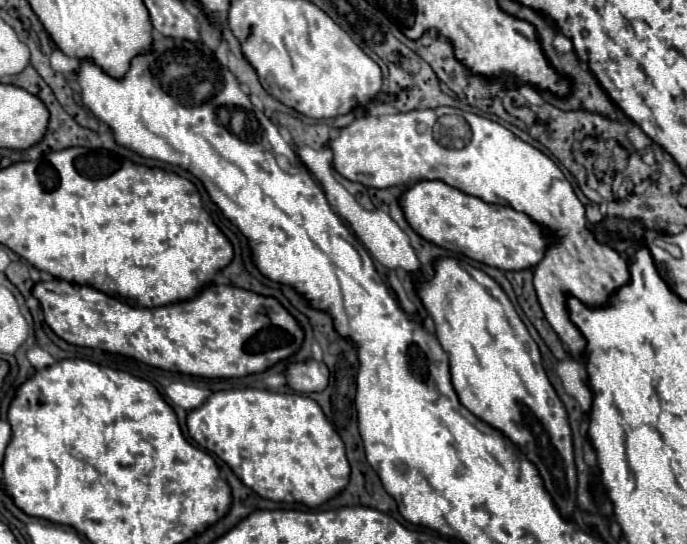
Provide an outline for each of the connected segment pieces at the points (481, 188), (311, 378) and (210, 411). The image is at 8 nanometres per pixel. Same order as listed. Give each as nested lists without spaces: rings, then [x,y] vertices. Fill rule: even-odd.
[[[446,106],[434,108],[434,110],[412,110],[412,112],[394,114],[394,116],[362,116],[362,118],[354,118],[348,126],[340,128],[338,136],[334,134],[330,138],[328,148],[334,154],[332,162],[334,162],[336,172],[342,174],[344,178],[352,180],[352,182],[364,184],[366,188],[410,186],[410,184],[416,184],[420,180],[442,180],[448,186],[462,190],[464,194],[482,198],[482,200],[492,202],[492,204],[502,202],[514,210],[520,210],[520,212],[528,214],[532,220],[536,220],[540,226],[544,226],[546,230],[554,232],[558,236],[558,242],[546,250],[544,260],[540,260],[540,264],[534,268],[534,288],[536,288],[538,300],[542,304],[542,310],[546,314],[546,320],[556,330],[560,340],[566,342],[566,346],[570,348],[570,352],[576,358],[584,356],[586,340],[584,340],[582,332],[578,332],[578,328],[572,324],[566,300],[570,296],[574,296],[588,308],[602,308],[618,288],[622,288],[630,282],[628,262],[618,252],[614,252],[610,246],[598,244],[594,240],[594,234],[590,232],[588,220],[584,216],[584,206],[576,198],[570,182],[564,178],[560,168],[546,154],[542,154],[534,146],[522,142],[510,130],[500,126],[498,122],[492,122],[488,118],[482,118],[482,116],[476,116],[470,112],[462,112],[458,108],[446,108]],[[444,114],[462,114],[466,118],[466,122],[470,124],[472,140],[462,150],[442,148],[432,138],[432,126]]]
[[[308,360],[304,364],[290,364],[286,370],[288,386],[296,392],[322,392],[328,386],[330,372],[324,362]]]
[[[256,388],[214,392],[200,408],[188,414],[188,432],[204,450],[222,458],[232,468],[232,472],[256,494],[268,500],[286,498],[274,502],[298,502],[308,508],[316,508],[326,500],[338,496],[350,480],[346,446],[324,416],[322,408],[308,396],[268,392]]]

